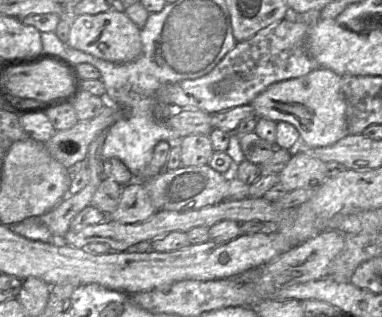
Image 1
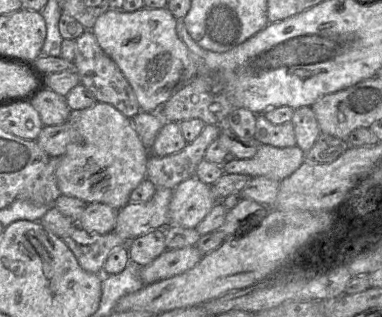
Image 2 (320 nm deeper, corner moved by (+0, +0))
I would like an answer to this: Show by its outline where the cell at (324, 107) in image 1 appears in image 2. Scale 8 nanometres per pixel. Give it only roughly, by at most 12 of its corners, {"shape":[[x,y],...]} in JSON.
{"shape":[[166,7],[108,9],[91,31],[158,112],[201,72]]}

